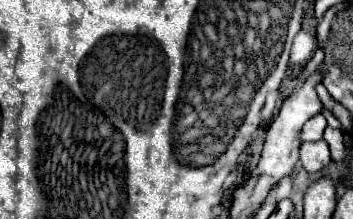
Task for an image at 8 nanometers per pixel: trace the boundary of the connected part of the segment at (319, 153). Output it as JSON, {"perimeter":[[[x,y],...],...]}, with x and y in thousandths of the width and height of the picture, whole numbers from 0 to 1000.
{"perimeter":[[[921,644],[892,653],[858,653],[853,662],[853,744],[870,790],[904,790],[938,744],[932,662]]]}

